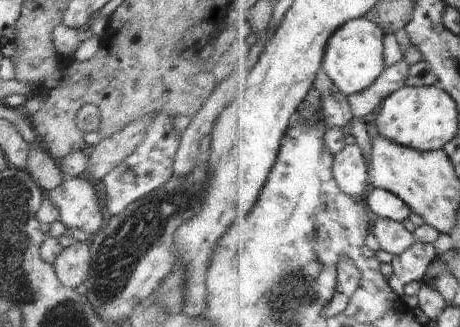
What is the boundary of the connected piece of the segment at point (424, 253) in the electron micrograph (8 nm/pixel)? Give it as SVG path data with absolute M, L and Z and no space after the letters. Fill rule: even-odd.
M417 242L405 254L396 255L392 264L394 267L393 288L399 294L405 294L405 286L415 281L424 282L429 266L438 258L439 252L433 243Z

